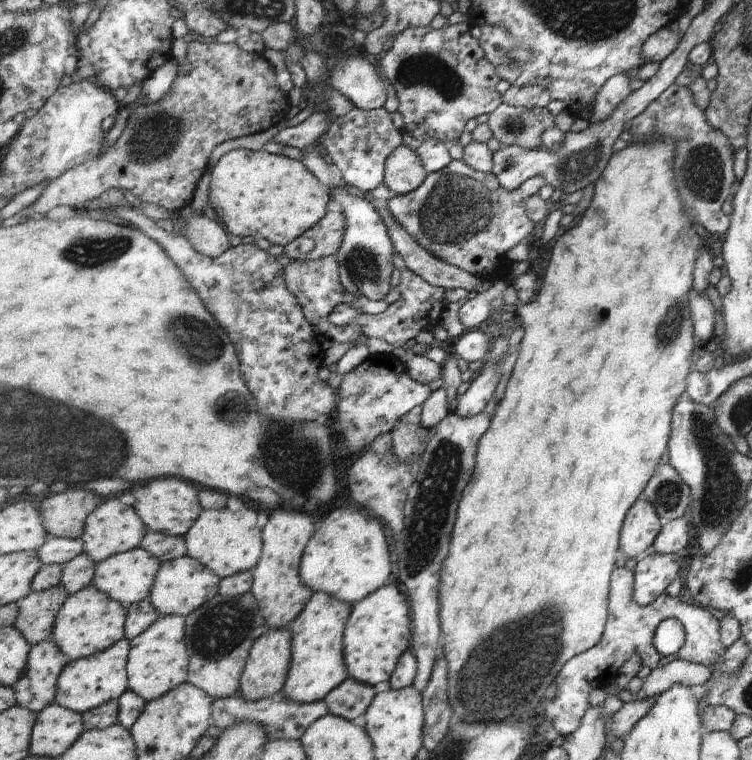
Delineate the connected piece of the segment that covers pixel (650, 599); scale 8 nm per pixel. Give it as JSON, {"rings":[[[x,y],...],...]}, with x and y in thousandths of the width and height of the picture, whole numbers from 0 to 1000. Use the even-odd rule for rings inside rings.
{"rings":[[[868,729],[848,738],[843,750],[843,788],[862,797],[876,788],[903,758],[907,733],[903,729]]]}

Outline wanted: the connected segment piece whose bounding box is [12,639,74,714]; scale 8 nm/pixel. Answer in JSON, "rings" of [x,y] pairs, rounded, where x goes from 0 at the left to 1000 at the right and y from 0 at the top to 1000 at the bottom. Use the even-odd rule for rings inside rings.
{"rings":[[[70,841],[44,849],[32,889],[16,903],[23,928],[48,939],[73,925],[78,891],[97,870]]]}

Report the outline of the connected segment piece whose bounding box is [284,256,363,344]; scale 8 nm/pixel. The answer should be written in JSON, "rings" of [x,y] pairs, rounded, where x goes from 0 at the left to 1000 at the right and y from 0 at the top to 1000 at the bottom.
{"rings":[[[447,337],[424,339],[424,342],[390,343],[378,353],[378,362],[384,382],[395,389],[395,395],[404,404],[406,418],[414,428],[423,428],[427,441],[444,450],[464,453],[475,450],[483,439],[477,429],[448,429],[440,420],[443,411],[449,403],[471,403],[475,391],[468,384],[459,382],[453,371],[452,346]]]}

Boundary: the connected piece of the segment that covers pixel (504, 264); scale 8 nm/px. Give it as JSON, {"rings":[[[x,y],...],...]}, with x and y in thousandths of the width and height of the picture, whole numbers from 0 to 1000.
{"rings":[[[602,209],[602,213],[589,224],[573,228],[555,250],[540,257],[527,255],[517,262],[516,274],[523,287],[528,287],[528,292],[533,292],[533,297],[537,297],[539,303],[568,332],[597,347],[609,350],[624,361],[638,362],[646,358],[648,367],[680,371],[693,350],[676,341],[673,334],[688,321],[699,318],[701,311],[711,303],[711,292],[703,287],[698,266],[703,266],[703,261],[709,261],[725,245],[727,245],[727,237],[714,233],[701,237],[688,250],[676,250],[666,245],[658,228],[645,229],[626,221],[614,209]]]}

